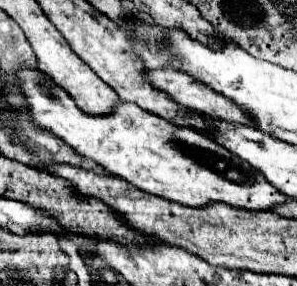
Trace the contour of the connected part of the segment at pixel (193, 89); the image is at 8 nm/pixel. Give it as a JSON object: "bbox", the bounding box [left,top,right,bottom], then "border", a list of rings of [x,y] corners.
{"bbox":[147,67,251,125],"border":[[[161,67],[153,69],[153,73],[147,73],[147,77],[157,89],[189,109],[195,109],[213,119],[237,125],[251,125],[251,117],[247,115],[247,111],[243,111],[243,107],[231,103],[231,99],[219,95],[217,91],[211,91],[211,87],[199,83],[199,79],[193,79],[191,75],[185,75],[183,71]]]}

